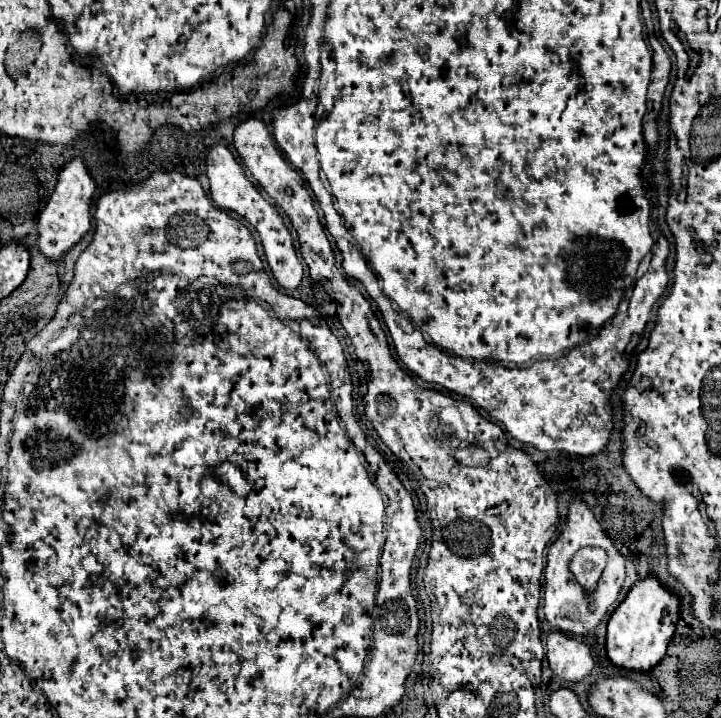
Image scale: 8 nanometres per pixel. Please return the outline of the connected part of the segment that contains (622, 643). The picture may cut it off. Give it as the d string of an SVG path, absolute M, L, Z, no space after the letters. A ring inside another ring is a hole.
M655 576L639 580L627 598L615 608L607 624L607 658L613 666L631 672L649 672L665 656L667 644L675 632L679 618L679 600L667 592Z

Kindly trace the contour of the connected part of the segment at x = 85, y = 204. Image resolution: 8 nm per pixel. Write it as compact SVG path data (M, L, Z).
M79 158L71 160L59 172L59 182L57 182L47 206L37 216L37 232L39 232L37 248L47 260L57 262L65 252L69 252L89 232L89 228L91 228L89 208L91 208L93 192L95 192L95 182L87 174L83 160L79 160Z

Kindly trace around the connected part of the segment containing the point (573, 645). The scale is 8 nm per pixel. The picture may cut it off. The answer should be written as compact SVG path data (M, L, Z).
M555 636L547 638L545 644L547 660L551 670L567 680L567 682L579 682L585 676L591 674L595 660L585 644L579 644L577 640L565 638L565 636Z

